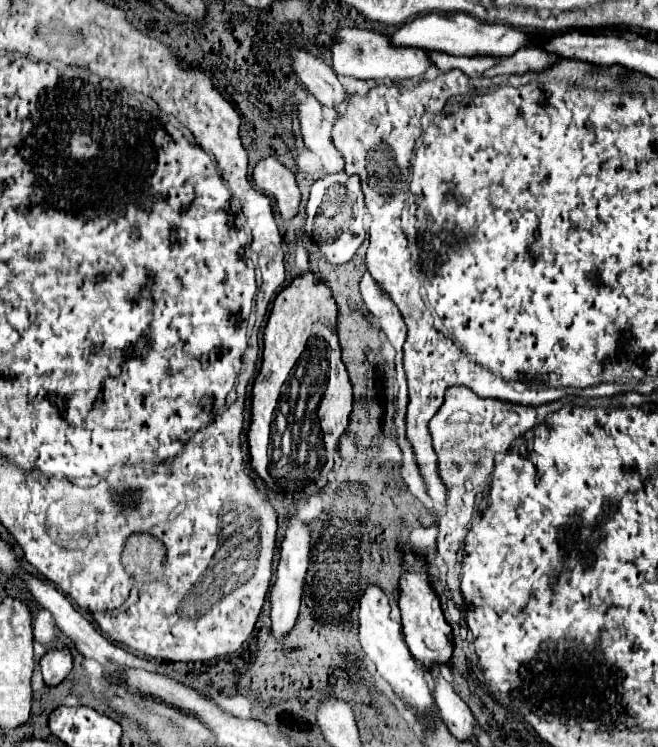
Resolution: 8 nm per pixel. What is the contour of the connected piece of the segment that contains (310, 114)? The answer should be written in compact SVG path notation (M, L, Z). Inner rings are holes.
M308 98L298 104L300 128L306 148L316 154L328 174L344 172L344 158L332 144L332 124L324 118L322 106L316 98Z

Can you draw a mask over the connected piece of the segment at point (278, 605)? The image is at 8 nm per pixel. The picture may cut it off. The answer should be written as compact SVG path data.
M292 518L284 540L280 544L280 560L278 560L278 570L276 570L276 582L270 592L270 622L272 622L272 638L278 642L288 638L288 632L292 632L296 618L298 618L298 608L300 608L300 598L304 590L304 576L310 564L310 532L308 526Z

